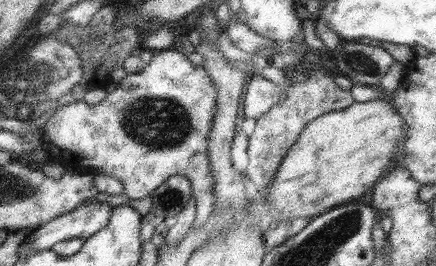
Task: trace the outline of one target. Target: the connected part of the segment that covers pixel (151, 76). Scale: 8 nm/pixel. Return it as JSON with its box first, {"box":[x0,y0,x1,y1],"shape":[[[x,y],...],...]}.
{"box":[40,48,216,227],"shape":[[[170,48],[157,50],[152,52],[152,56],[149,62],[136,73],[125,74],[121,78],[118,89],[107,93],[105,98],[97,104],[91,105],[84,102],[82,99],[64,106],[56,108],[55,113],[47,119],[46,124],[42,125],[43,133],[40,137],[40,141],[47,153],[50,153],[50,159],[53,164],[59,164],[67,171],[89,171],[96,174],[105,175],[107,177],[113,177],[113,179],[119,181],[123,186],[123,195],[129,198],[129,201],[140,200],[145,196],[152,194],[152,192],[165,180],[173,175],[181,175],[185,177],[190,183],[190,189],[195,204],[194,220],[192,221],[192,227],[199,227],[203,225],[212,213],[213,209],[213,178],[211,178],[211,171],[209,171],[209,162],[207,162],[207,137],[209,137],[209,131],[211,131],[211,123],[213,123],[213,115],[215,115],[216,104],[216,89],[213,82],[209,79],[209,76],[205,73],[202,66],[193,66],[186,58],[186,54],[178,52],[178,49]]]}

